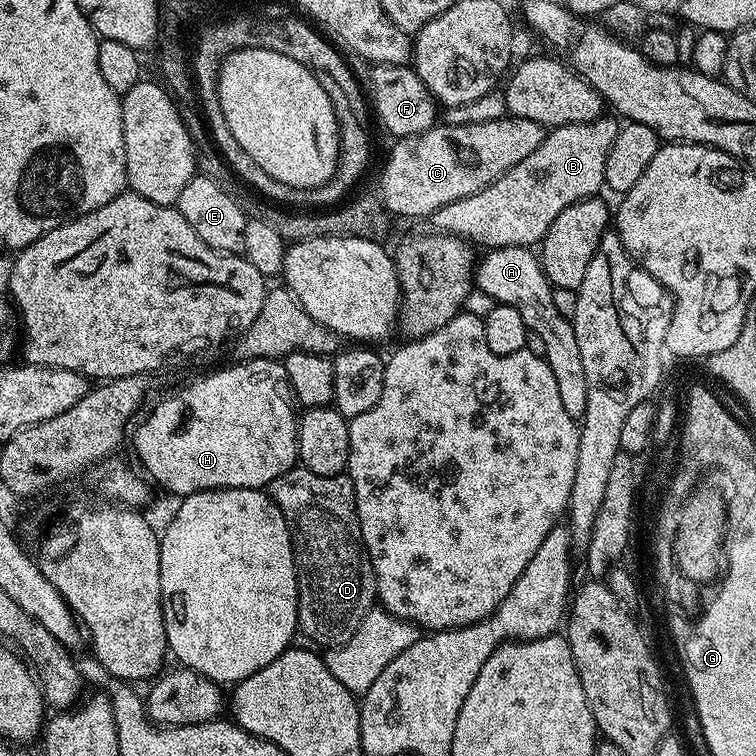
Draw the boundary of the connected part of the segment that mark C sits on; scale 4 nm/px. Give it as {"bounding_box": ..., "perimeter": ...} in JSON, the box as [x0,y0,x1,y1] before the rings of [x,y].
{"bounding_box":[380,115,545,217],"perimeter":[[[505,115],[503,119],[468,125],[440,122],[422,134],[399,137],[380,172],[380,201],[396,216],[431,217],[442,206],[494,183],[522,158],[530,158],[542,146],[545,135],[544,125]]]}

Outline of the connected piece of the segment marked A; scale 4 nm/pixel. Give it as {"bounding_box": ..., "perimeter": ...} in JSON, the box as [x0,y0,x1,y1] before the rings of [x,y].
{"bounding_box":[474,246,586,418],"perimeter":[[[525,246],[523,248],[493,248],[491,250],[485,251],[483,253],[485,256],[481,255],[479,257],[478,263],[474,269],[474,284],[477,289],[481,288],[486,295],[489,296],[489,301],[505,304],[506,306],[514,306],[514,310],[518,310],[518,314],[522,314],[522,322],[526,322],[529,333],[533,336],[537,336],[540,340],[540,347],[542,349],[542,355],[545,360],[547,360],[550,370],[554,370],[554,378],[558,382],[558,394],[562,398],[562,406],[566,406],[566,414],[575,416],[577,418],[583,417],[584,411],[586,410],[586,370],[582,370],[582,354],[578,351],[578,338],[574,334],[574,326],[572,325],[571,319],[562,314],[558,314],[558,309],[554,306],[554,294],[552,293],[552,285],[548,283],[544,269],[540,267],[540,261],[538,259],[537,253],[533,251],[531,247]]]}

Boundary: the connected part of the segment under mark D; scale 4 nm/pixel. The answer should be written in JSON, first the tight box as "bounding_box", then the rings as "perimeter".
{"bounding_box":[266,466,377,650],"perimeter":[[[297,466],[291,468],[286,474],[282,474],[278,478],[274,478],[274,482],[268,485],[266,489],[269,496],[276,501],[276,505],[282,510],[282,514],[288,523],[288,529],[292,535],[292,553],[296,559],[296,581],[298,582],[298,628],[301,633],[305,632],[313,645],[319,646],[321,649],[327,650],[337,648],[346,642],[350,642],[350,638],[354,638],[354,630],[358,630],[358,626],[362,622],[362,618],[377,603],[376,595],[376,575],[372,569],[372,563],[368,557],[368,552],[364,548],[364,539],[362,538],[362,530],[358,522],[358,514],[356,513],[356,495],[354,494],[354,486],[352,479],[347,474],[338,476],[323,476],[322,474],[314,474],[309,468]]]}

